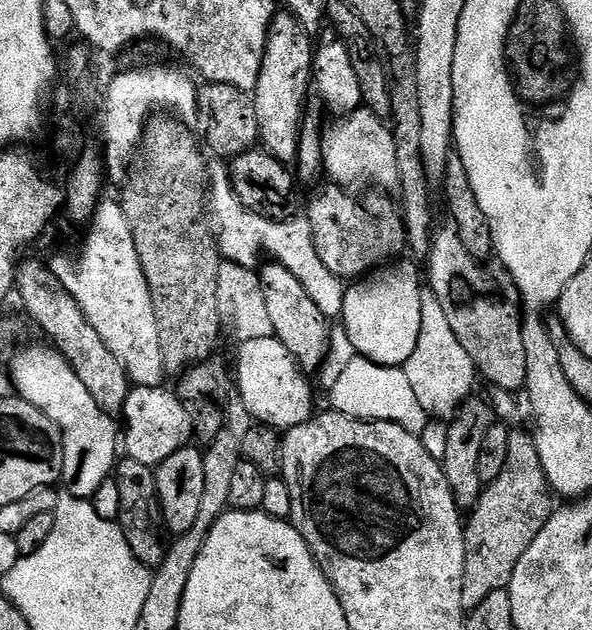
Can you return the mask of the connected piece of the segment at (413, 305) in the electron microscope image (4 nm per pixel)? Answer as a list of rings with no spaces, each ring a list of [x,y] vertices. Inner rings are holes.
[[[396,260],[373,270],[371,274],[353,281],[344,292],[342,327],[349,334],[357,355],[368,358],[374,364],[403,367],[417,347],[422,323],[422,270],[414,263],[404,261]]]

